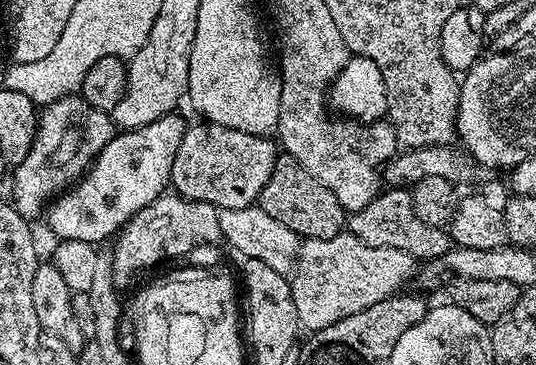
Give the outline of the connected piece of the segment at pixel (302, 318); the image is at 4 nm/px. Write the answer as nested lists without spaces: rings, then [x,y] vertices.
[[[350,233],[329,239],[304,239],[290,275],[297,324],[308,333],[321,331],[334,321],[393,298],[411,277],[412,266],[412,256],[402,253],[402,249],[366,245],[366,241],[358,241]]]

